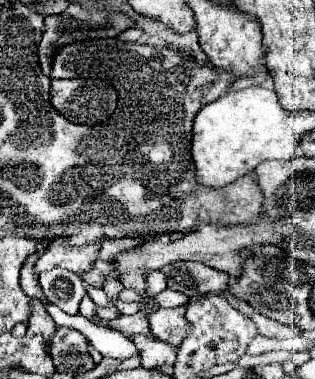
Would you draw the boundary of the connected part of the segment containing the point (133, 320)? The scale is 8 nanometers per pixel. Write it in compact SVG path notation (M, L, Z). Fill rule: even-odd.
M144 295L144 303L148 303L146 309L142 309L142 311L136 313L136 315L130 315L130 317L126 317L126 315L118 317L118 319L110 321L110 327L116 329L116 331L120 331L120 333L124 333L124 335L132 335L132 333L152 335L152 333L148 331L148 321L146 321L144 317L146 317L146 313L150 313L150 311L156 309L156 303L154 303L154 299L150 299L150 297L146 297L146 295Z

